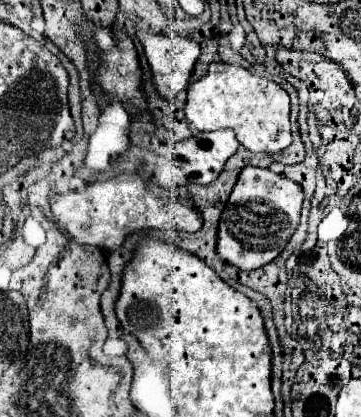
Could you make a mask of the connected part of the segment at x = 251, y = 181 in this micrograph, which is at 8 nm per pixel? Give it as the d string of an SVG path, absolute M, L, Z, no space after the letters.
M246 166L240 172L238 182L220 216L216 244L218 256L240 270L256 270L272 262L284 250L298 226L302 198L302 188L294 180L274 174L266 168Z

